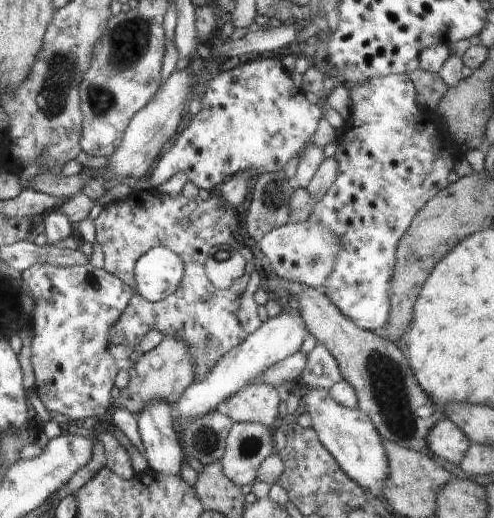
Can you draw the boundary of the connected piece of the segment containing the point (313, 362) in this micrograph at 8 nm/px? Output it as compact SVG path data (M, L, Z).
M317 343L307 356L301 379L309 390L330 390L338 381L342 380L342 377L335 357L323 345Z

